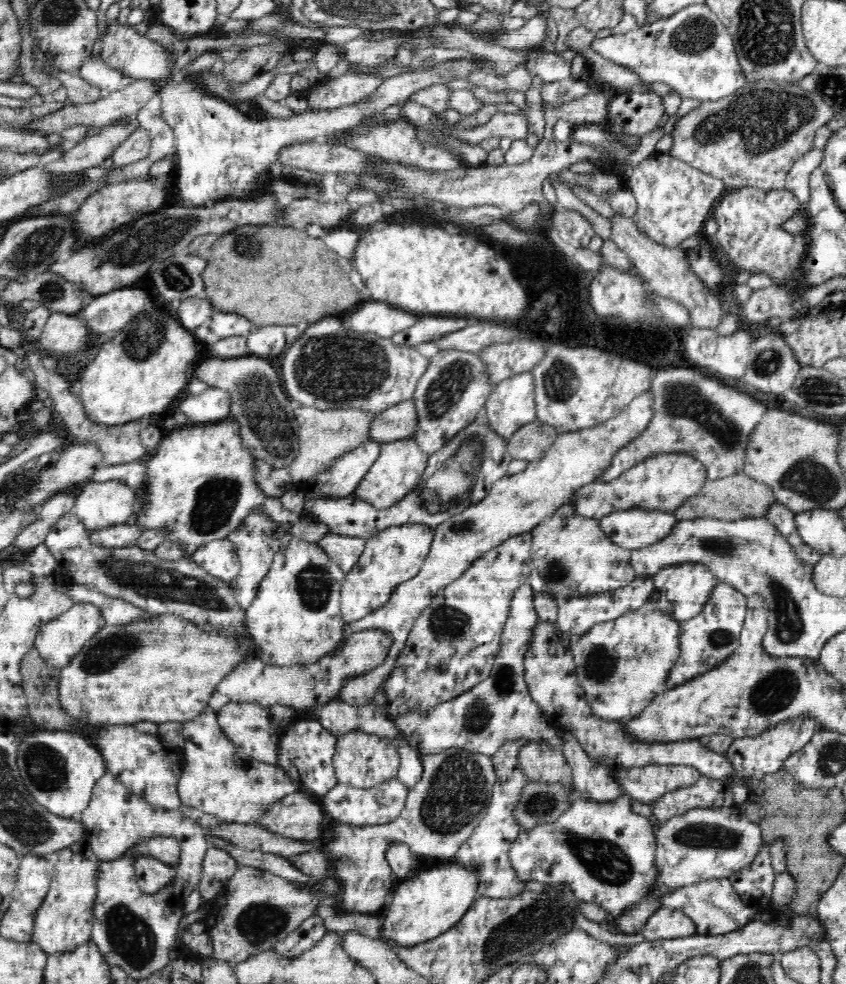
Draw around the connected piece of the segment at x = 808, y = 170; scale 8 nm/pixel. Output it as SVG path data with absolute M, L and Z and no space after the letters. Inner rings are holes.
M813 147L792 165L787 174L785 189L789 190L802 206L810 200L810 175L816 167L821 166L822 160L823 150Z

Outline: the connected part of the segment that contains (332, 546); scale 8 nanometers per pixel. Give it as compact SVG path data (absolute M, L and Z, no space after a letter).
M328 532L317 542L346 574L354 568L365 548L365 540Z

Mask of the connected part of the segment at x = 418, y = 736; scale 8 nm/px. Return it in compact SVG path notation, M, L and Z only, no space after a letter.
M528 582L516 589L503 628L500 650L486 680L426 713L415 711L398 716L388 714L394 725L404 733L408 744L418 750L421 756L444 752L450 748L492 756L504 741L512 739L546 742L561 750L563 740L550 727L548 717L532 699L524 678L524 654L528 652L532 630L540 621L533 600L534 589Z

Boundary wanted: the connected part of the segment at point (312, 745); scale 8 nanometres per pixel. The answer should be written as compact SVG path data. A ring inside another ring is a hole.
M303 715L281 733L276 764L284 769L294 783L319 799L337 783L332 764L334 750L336 750L336 735L324 729L324 725L318 719Z

